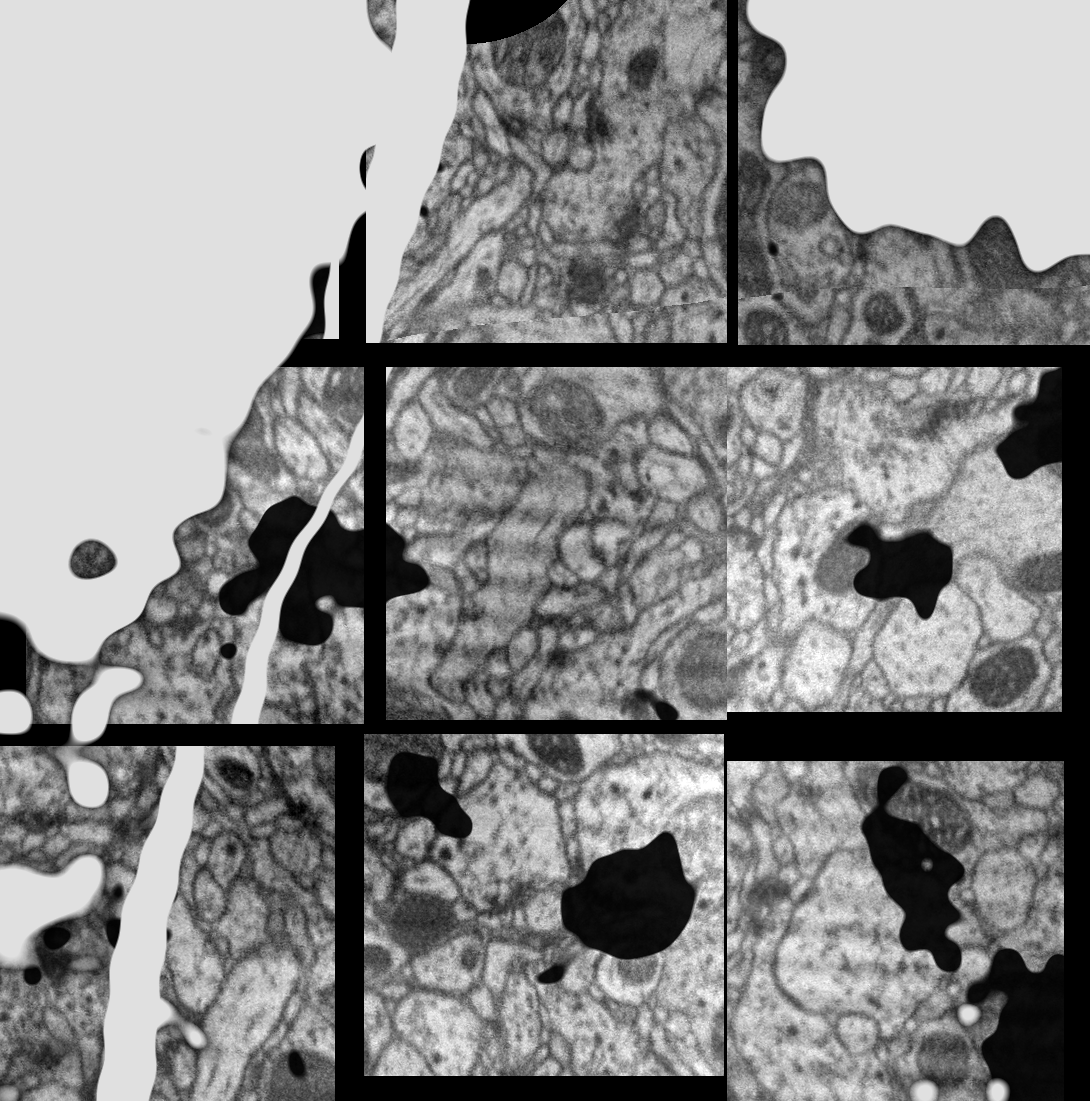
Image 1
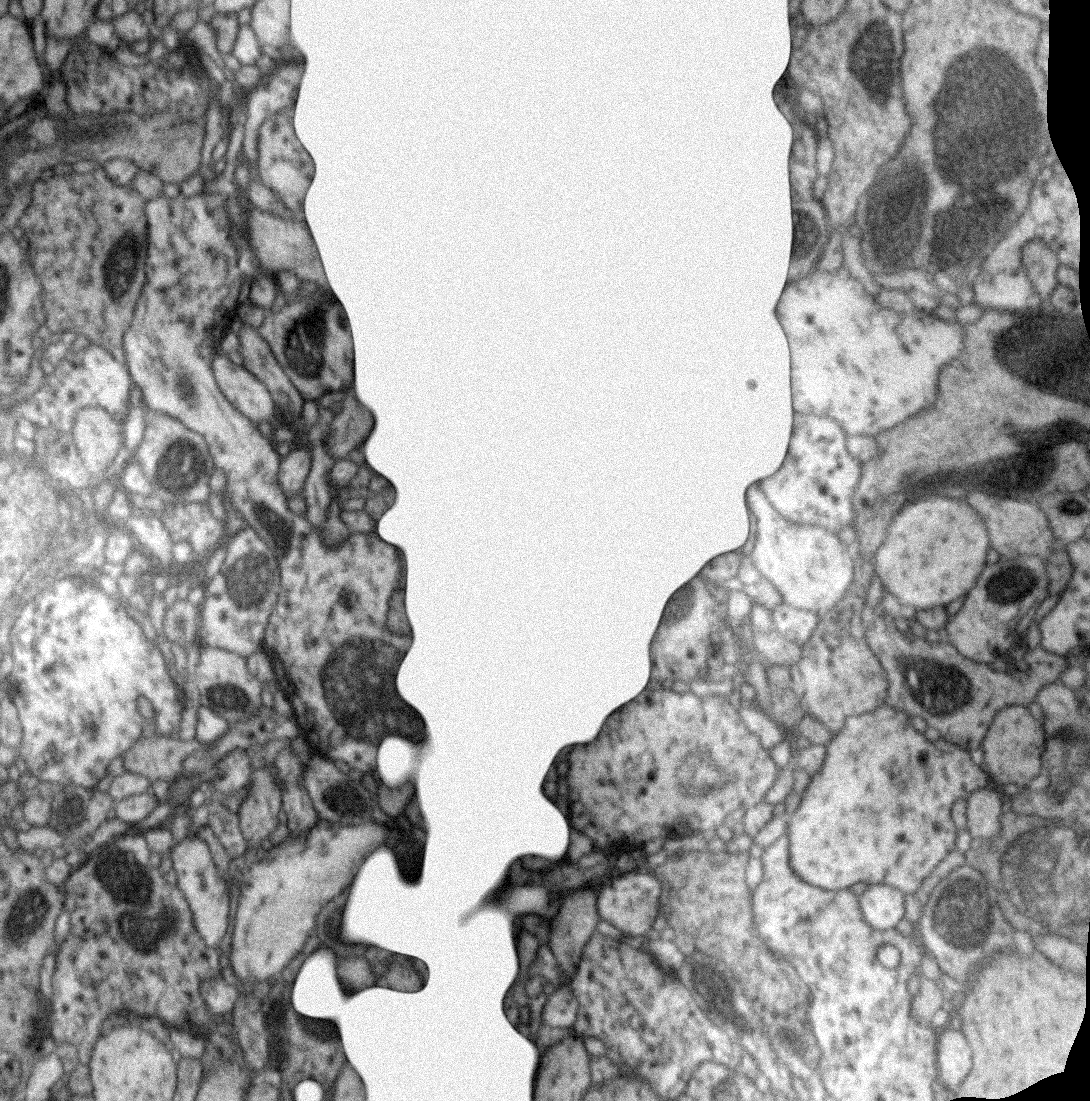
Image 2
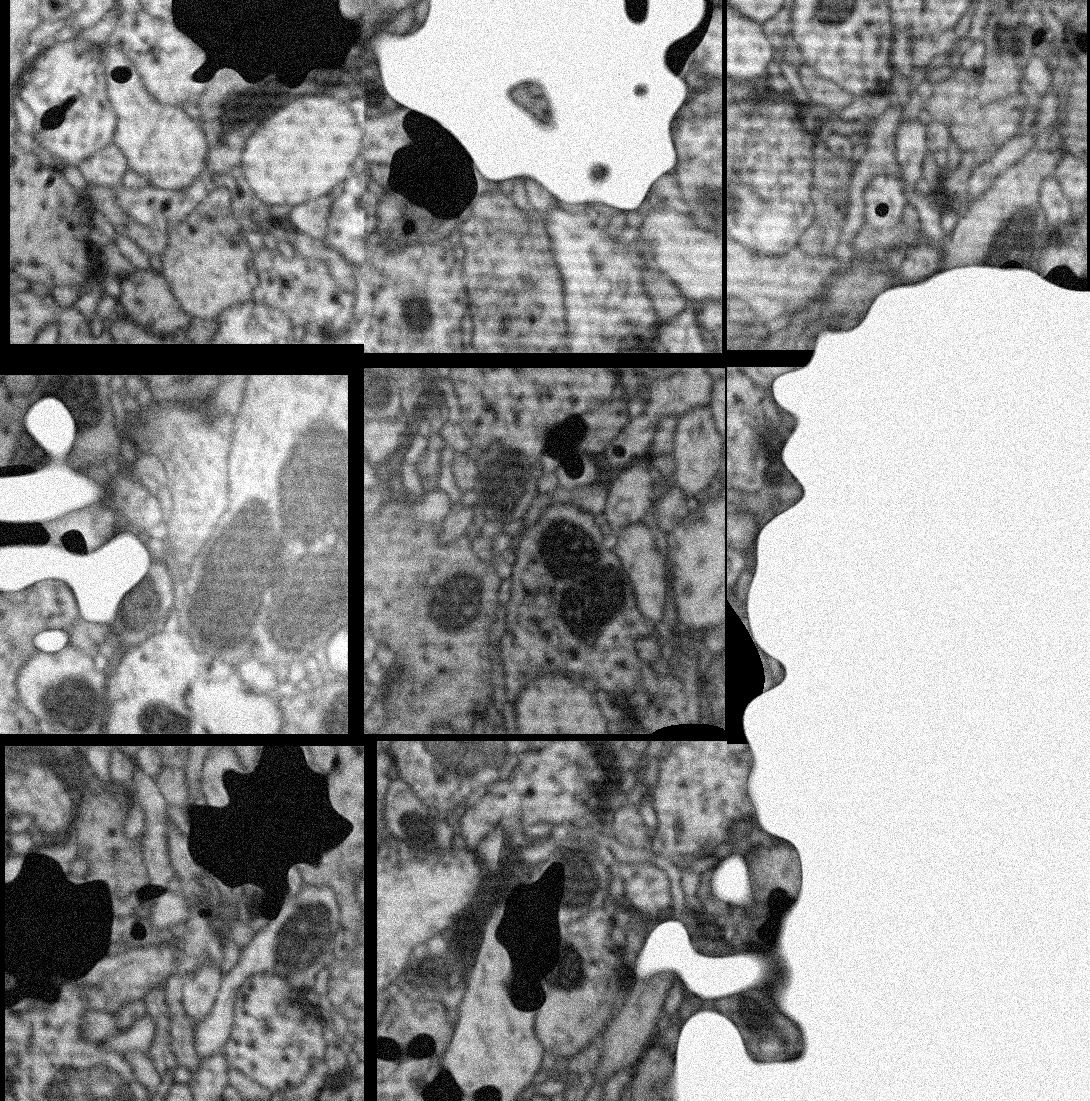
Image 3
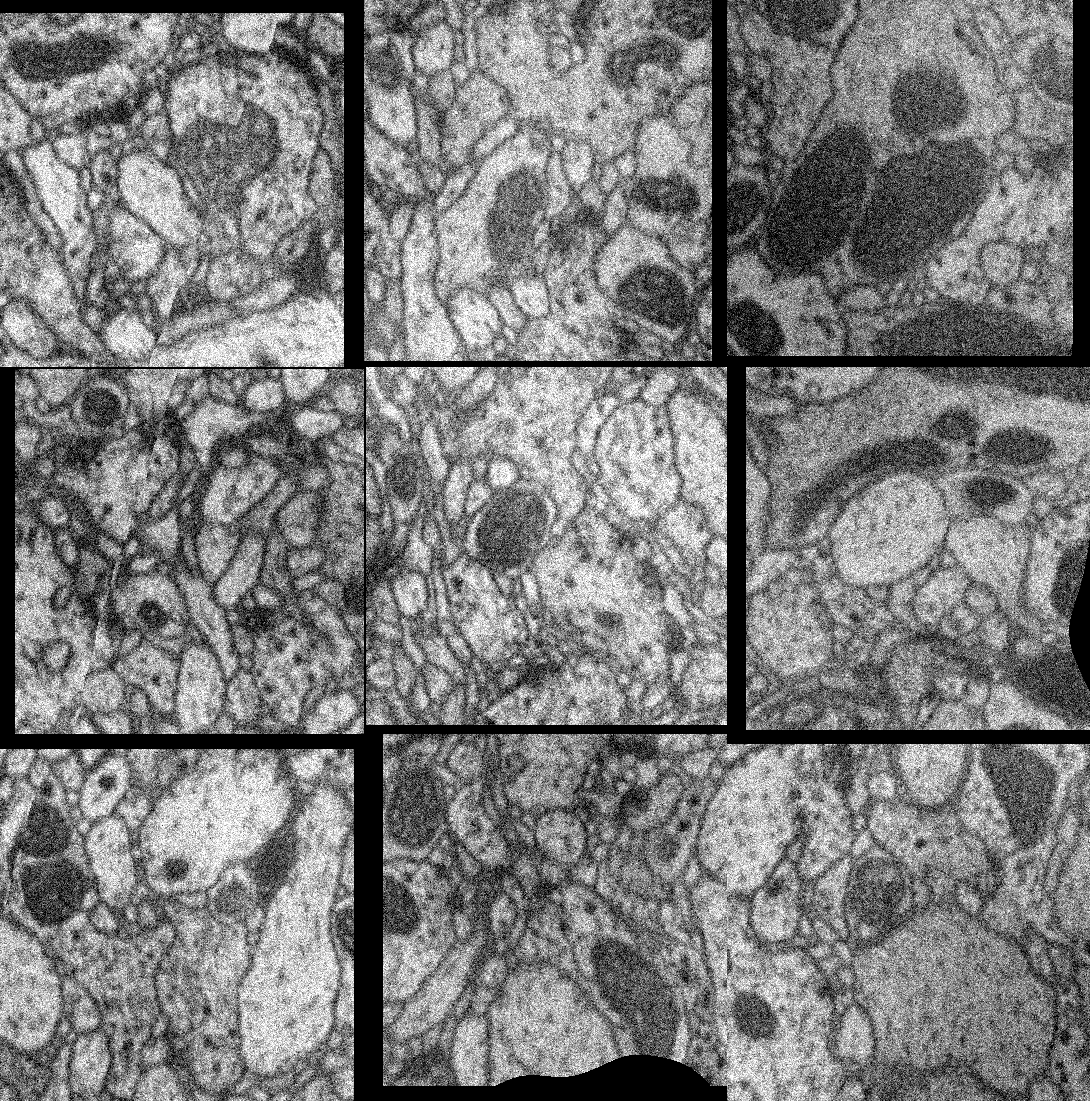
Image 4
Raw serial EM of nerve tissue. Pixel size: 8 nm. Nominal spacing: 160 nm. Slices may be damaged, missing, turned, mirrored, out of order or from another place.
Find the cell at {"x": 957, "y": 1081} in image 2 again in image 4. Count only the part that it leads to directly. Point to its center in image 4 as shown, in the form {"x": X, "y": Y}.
{"x": 856, "y": 1038}

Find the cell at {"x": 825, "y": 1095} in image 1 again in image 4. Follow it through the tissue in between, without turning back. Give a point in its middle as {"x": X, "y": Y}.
{"x": 764, "y": 1017}

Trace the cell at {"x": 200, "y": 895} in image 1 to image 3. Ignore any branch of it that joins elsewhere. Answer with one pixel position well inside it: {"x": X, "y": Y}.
{"x": 669, "y": 512}

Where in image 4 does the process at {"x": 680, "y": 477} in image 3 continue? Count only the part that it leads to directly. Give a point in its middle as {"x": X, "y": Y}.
{"x": 201, "y": 698}

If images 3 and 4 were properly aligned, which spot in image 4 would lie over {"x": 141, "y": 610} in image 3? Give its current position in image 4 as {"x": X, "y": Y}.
{"x": 740, "y": 210}

